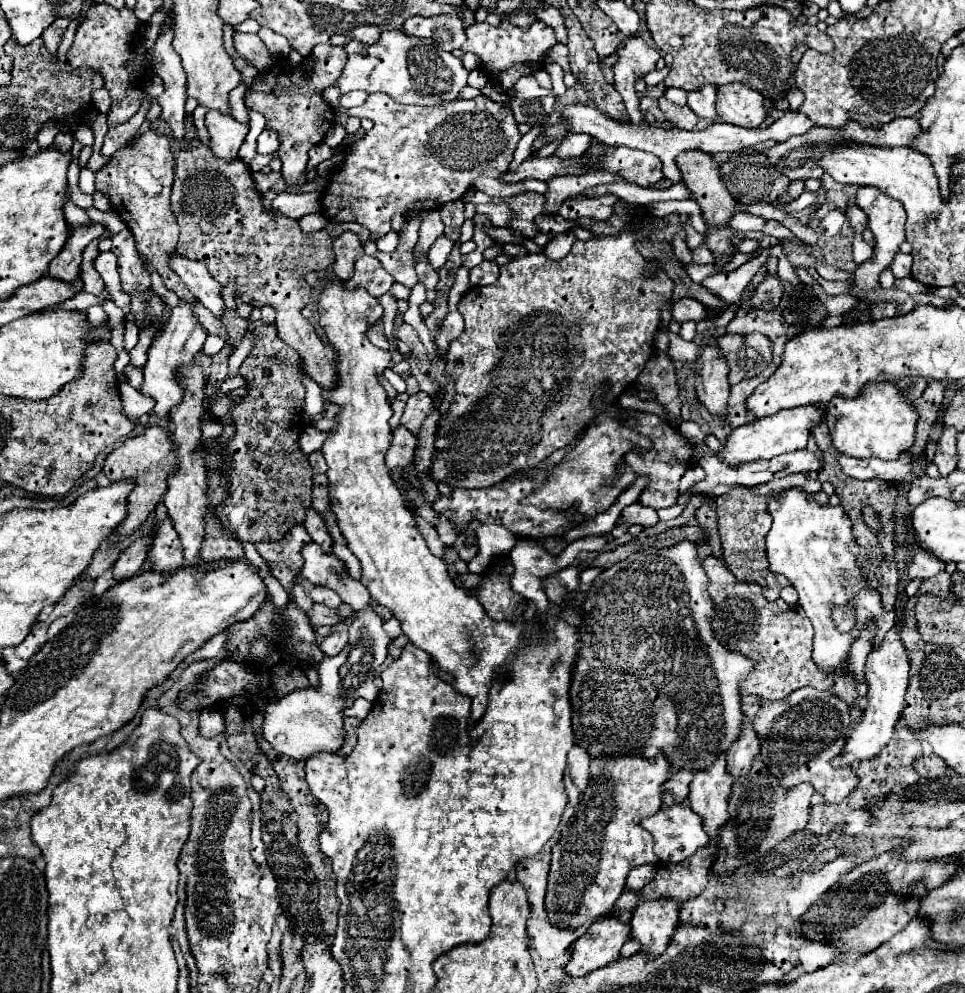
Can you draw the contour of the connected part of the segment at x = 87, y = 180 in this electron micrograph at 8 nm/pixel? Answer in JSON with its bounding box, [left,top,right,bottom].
[79,169,95,195]

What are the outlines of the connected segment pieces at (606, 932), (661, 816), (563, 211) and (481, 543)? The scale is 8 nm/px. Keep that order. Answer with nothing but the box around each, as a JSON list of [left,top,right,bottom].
[[567,919,631,975],[641,803,709,863],[559,195,619,221],[468,525,517,574]]

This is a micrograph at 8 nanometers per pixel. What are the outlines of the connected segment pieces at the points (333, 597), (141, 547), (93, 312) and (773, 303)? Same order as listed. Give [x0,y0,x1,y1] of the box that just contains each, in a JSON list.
[[309,587,341,609],[113,535,151,581],[87,305,108,327],[747,275,785,309]]

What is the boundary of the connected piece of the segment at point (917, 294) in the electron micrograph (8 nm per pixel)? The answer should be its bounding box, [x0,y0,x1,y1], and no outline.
[894,276,929,305]

